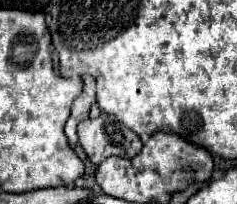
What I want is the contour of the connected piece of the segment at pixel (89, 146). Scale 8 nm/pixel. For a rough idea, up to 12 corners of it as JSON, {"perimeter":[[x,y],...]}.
{"perimeter":[[114,116],[78,124],[92,164],[134,158],[142,140]]}

